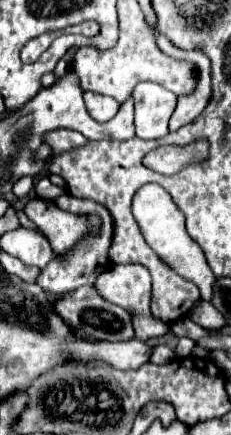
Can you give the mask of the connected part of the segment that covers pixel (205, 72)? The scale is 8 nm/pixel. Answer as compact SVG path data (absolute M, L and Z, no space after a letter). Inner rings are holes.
M198 65L200 83L192 95L182 95L177 99L176 109L170 118L170 131L177 131L180 127L192 123L212 99L212 69L210 65Z

